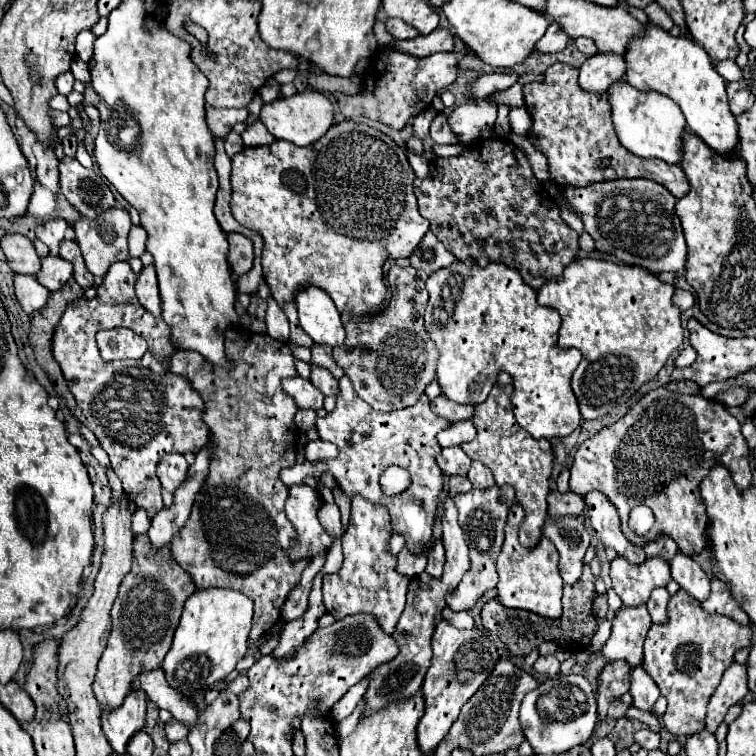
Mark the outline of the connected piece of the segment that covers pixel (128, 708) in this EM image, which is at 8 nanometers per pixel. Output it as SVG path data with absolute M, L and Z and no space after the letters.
M142 689L130 691L120 709L102 715L102 729L114 753L124 755L126 745L134 733L144 729L146 721L146 693Z

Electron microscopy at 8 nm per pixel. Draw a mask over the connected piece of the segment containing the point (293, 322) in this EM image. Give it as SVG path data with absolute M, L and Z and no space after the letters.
M292 315L292 319L288 319L288 321L290 321L290 341L296 345L302 345L302 347L312 347L314 341L298 325L298 315Z

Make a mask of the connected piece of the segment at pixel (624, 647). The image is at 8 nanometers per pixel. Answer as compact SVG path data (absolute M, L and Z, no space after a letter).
M622 607L622 609L616 613L614 621L612 621L612 635L610 635L610 639L602 645L600 653L606 657L608 663L622 659L622 661L626 661L630 667L640 667L640 665L642 665L642 643L644 643L644 639L646 639L646 633L648 633L650 625L652 625L652 621L648 619L646 607Z

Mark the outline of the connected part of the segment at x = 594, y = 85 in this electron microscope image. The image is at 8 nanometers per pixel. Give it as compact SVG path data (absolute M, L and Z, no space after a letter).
M596 53L580 67L580 87L592 93L606 93L616 79L624 79L626 63L616 53Z

